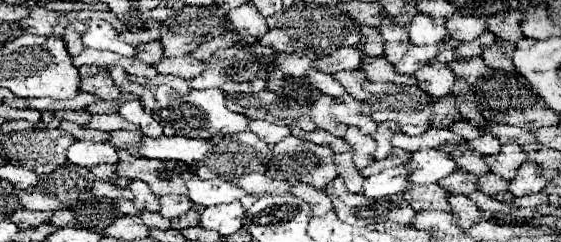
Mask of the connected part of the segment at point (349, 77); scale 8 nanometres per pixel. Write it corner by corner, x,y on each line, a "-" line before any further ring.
355,70
355,72
337,72
335,78
345,86
347,94
357,100
365,100
365,86
369,84
367,74
363,70

